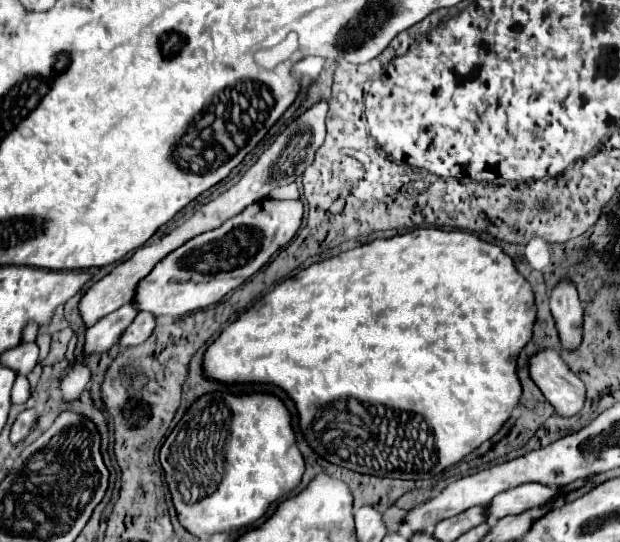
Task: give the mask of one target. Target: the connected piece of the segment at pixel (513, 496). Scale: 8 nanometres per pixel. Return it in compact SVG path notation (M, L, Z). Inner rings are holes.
M524 483L516 489L498 493L494 501L490 501L484 509L486 509L486 517L502 519L506 515L518 515L536 505L544 505L552 499L556 499L554 487L546 487L540 483Z

